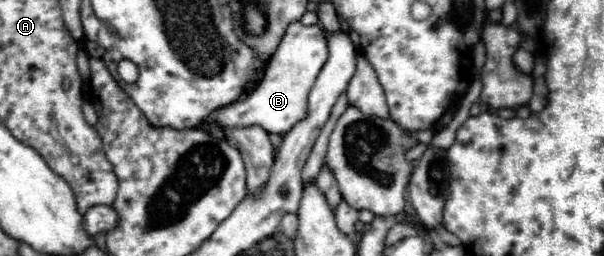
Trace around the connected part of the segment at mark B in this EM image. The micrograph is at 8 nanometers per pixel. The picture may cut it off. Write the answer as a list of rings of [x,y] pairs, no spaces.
[[[299,21],[287,27],[287,33],[281,39],[281,45],[277,47],[275,55],[271,57],[263,81],[259,81],[257,89],[245,99],[235,101],[229,107],[217,109],[207,117],[209,121],[219,121],[223,127],[247,127],[247,125],[259,125],[267,133],[285,135],[291,131],[293,125],[303,121],[307,117],[307,95],[321,71],[321,67],[327,61],[327,39],[325,33],[319,29],[319,25],[301,25]]]

